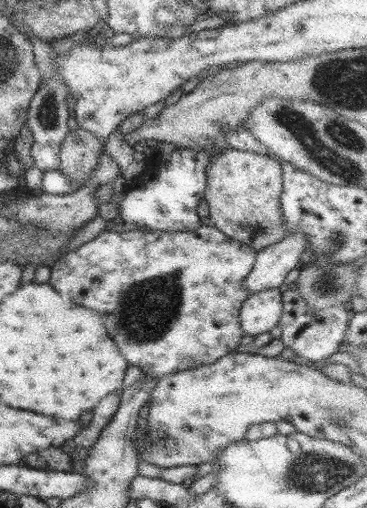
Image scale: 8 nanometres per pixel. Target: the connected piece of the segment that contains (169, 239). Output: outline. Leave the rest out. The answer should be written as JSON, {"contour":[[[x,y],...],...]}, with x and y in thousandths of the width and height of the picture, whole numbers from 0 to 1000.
{"contour":[[[553,441],[515,457],[444,457],[441,453],[414,451],[346,453],[335,457],[286,453],[248,476],[234,476],[226,484],[185,496],[177,504],[153,512],[139,524],[142,533],[131,555],[172,587],[188,587],[199,594],[221,594],[232,606],[264,610],[286,626],[286,642],[297,650],[297,661],[319,673],[330,697],[357,717],[357,724],[379,724],[398,740],[436,748],[436,744],[466,740],[496,728],[537,726],[548,720],[575,719],[591,709],[610,705],[613,699],[640,693],[640,687],[657,679],[657,665],[668,663],[670,657],[651,642],[651,614],[681,583],[673,569],[657,563],[657,557],[668,553],[668,547],[689,531],[700,498],[689,486],[613,465],[594,449]]]}

